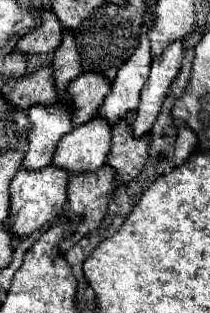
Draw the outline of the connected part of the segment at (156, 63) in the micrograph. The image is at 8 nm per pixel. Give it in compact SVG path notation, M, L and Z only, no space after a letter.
M183 40L173 42L171 46L165 48L165 54L153 58L149 80L145 82L145 86L141 90L141 104L137 108L133 136L141 138L151 130L151 126L161 110L161 104L167 96L167 90L169 90L173 78L177 76L177 72L181 70L181 62L183 62Z

